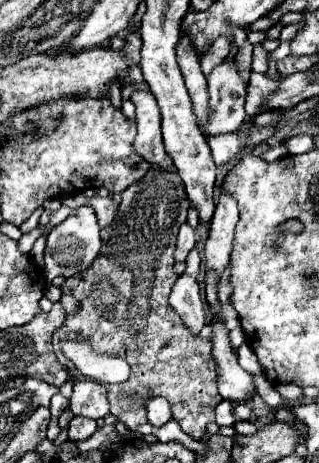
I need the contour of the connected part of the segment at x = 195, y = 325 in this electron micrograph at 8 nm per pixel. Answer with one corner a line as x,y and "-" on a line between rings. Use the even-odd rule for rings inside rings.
183,274
173,286
169,302
175,312
183,318
183,322
191,328
191,332
199,334
201,326
205,324
205,306
201,300
201,288
197,280

